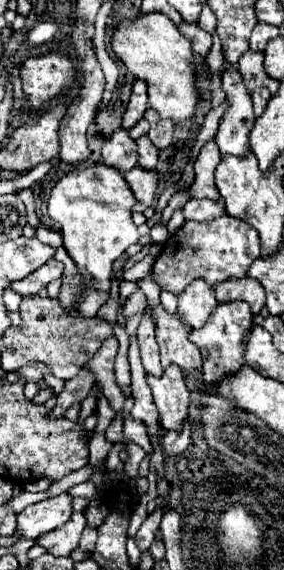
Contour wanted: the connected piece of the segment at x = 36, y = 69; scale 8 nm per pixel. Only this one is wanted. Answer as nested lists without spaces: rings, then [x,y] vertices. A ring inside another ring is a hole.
[[[64,53],[30,57],[20,69],[20,79],[28,105],[32,109],[40,109],[44,101],[66,93],[66,89],[74,83],[74,65]]]

